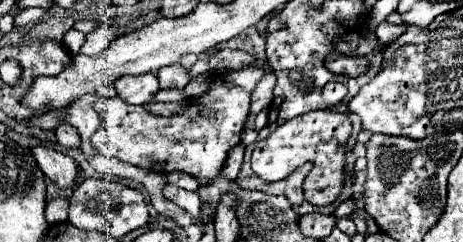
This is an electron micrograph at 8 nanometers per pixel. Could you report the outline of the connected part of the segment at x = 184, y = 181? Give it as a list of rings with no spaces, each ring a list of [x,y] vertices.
[[[170,173],[170,175],[166,175],[166,179],[168,179],[168,183],[178,185],[182,189],[198,191],[198,185],[190,185],[190,175],[186,175],[186,173]]]

